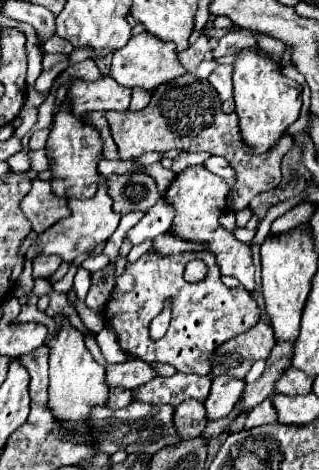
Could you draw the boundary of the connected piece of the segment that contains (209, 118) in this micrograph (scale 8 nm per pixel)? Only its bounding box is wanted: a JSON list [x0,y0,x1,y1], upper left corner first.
[105,74,295,212]

